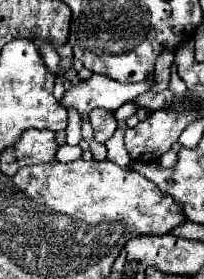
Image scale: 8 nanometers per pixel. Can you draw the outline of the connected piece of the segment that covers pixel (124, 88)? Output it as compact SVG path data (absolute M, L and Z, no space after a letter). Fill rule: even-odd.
M155 73L147 81L141 83L119 83L113 81L107 75L91 75L89 79L81 81L79 85L73 85L69 91L65 91L63 105L73 107L79 113L91 113L91 109L101 107L107 111L119 109L123 103L133 101L137 95L149 91L155 83Z

